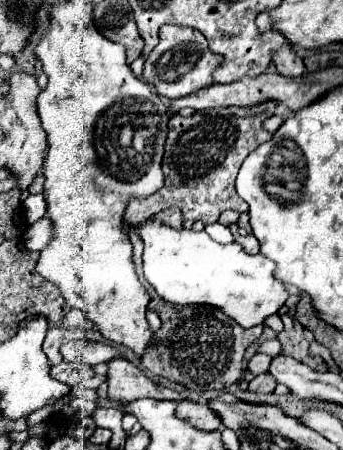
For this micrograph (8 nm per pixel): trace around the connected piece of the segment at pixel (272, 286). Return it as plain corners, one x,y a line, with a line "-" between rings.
153,217
145,219
143,223
135,225
137,235
141,237
145,249
143,249
143,275
145,281
157,291
157,295
173,303
175,307
187,307
187,305
209,305
221,309
225,315
235,319
241,327
249,329
255,325
261,325
269,315
277,313
285,299
289,297
285,291
285,285
275,279
273,269
275,263
271,259
265,259
261,253
249,255
243,251
239,243
221,245
213,241
205,231
193,231
193,229
173,229
165,223
155,221

